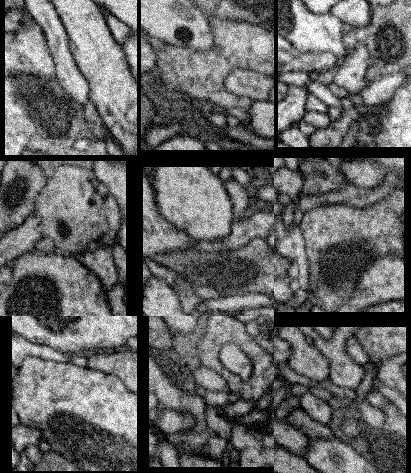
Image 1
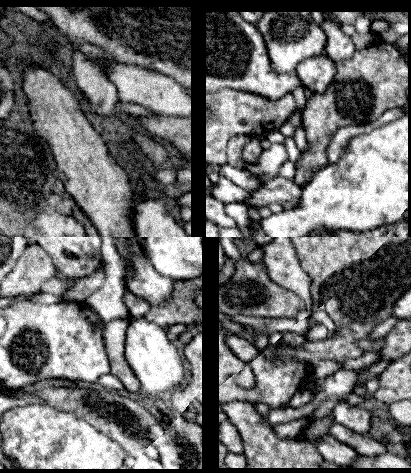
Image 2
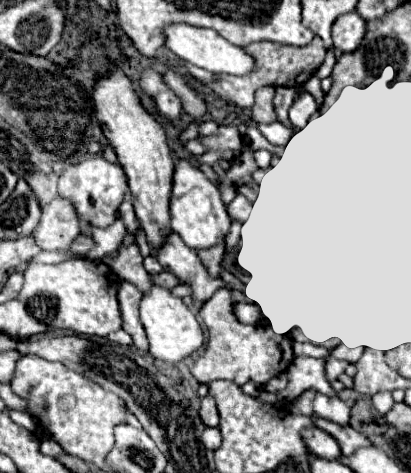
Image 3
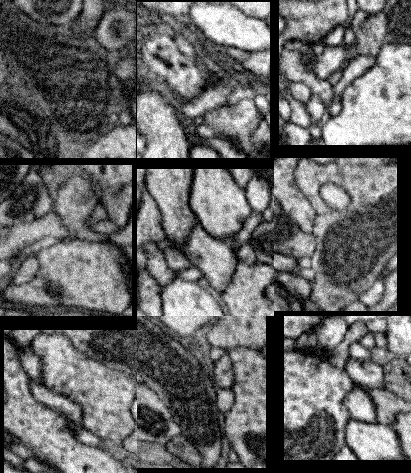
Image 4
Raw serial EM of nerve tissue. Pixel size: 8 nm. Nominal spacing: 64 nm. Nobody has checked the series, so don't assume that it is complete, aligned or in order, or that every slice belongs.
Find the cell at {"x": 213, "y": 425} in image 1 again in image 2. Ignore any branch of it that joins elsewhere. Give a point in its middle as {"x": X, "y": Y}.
{"x": 229, "y": 436}

